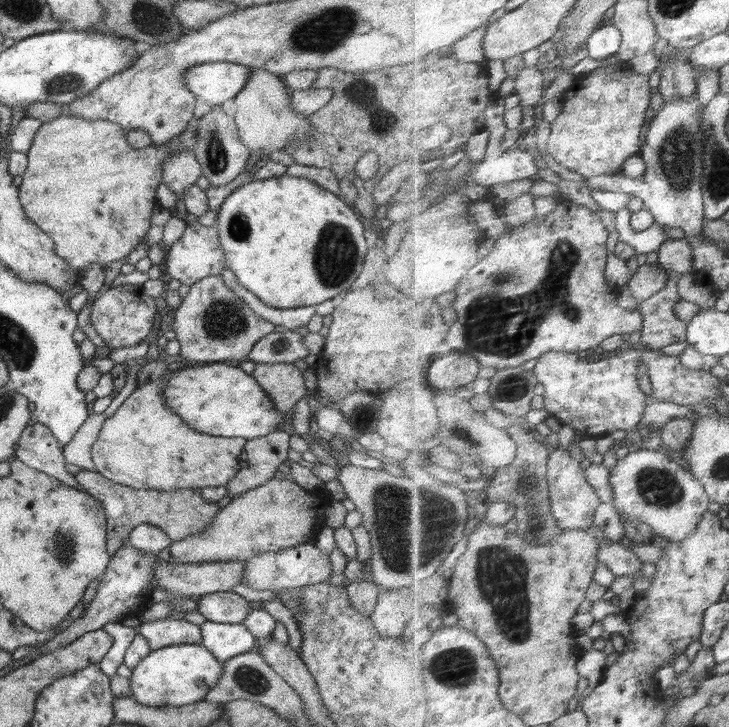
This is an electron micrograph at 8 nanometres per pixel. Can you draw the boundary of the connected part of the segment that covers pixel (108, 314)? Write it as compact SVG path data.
M122 284L99 294L91 306L91 323L107 346L114 350L136 346L148 336L156 316L155 300L144 294L141 286Z

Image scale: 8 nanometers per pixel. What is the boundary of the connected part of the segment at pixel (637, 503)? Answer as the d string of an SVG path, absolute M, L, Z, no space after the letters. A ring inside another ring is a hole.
M648 449L631 452L610 470L610 483L615 493L613 502L619 513L624 519L652 525L668 541L686 540L696 532L711 508L705 484L666 452Z

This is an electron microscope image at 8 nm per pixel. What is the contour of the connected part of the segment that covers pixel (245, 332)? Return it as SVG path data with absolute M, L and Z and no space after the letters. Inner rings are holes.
M210 276L192 285L174 314L173 331L180 343L180 355L187 361L223 363L246 359L263 336L274 332L276 325L260 318L224 284L221 276Z

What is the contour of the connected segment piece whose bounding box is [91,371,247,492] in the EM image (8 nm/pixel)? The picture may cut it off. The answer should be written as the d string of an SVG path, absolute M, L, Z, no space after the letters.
M166 373L157 379L156 381L150 381L150 383L145 383L142 387L137 387L131 393L123 404L116 410L113 416L105 419L102 428L97 436L96 442L92 443L91 455L95 466L95 471L99 472L104 478L108 478L112 482L116 481L118 484L124 486L131 486L132 488L153 488L154 490L165 490L170 492L171 490L176 490L177 488L193 489L198 491L200 488L206 486L227 486L228 482L236 476L238 470L241 469L241 464L239 463L239 458L245 450L245 438L226 438L220 436L212 436L210 434L198 434L196 430L192 430L184 420L182 420L177 414L174 414L167 404L165 404L165 398L163 398L163 386L165 385L165 380L169 377L169 373Z

